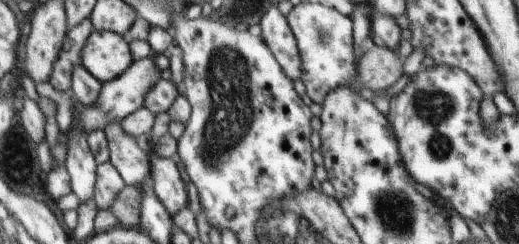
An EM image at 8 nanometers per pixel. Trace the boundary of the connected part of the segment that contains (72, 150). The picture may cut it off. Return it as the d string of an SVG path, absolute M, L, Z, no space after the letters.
M74 132L64 166L70 175L71 193L76 194L81 203L90 200L95 190L98 165L88 146L86 132Z

